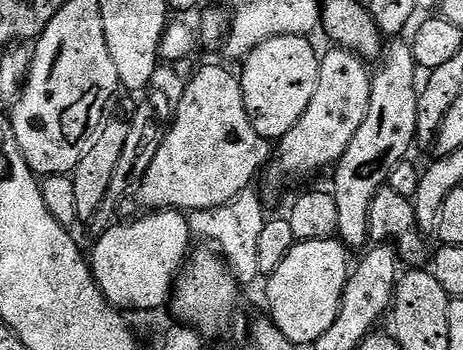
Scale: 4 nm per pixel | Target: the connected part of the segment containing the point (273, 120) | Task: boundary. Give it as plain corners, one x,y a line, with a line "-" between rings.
283,35
270,37
270,41
262,41
258,49
254,49
242,61
244,72
239,72
242,93
245,97
246,113
257,133
266,140
278,141
306,113
306,105
310,105
310,97
314,97
314,89
318,89
318,73
321,56
312,48
311,38
303,35

